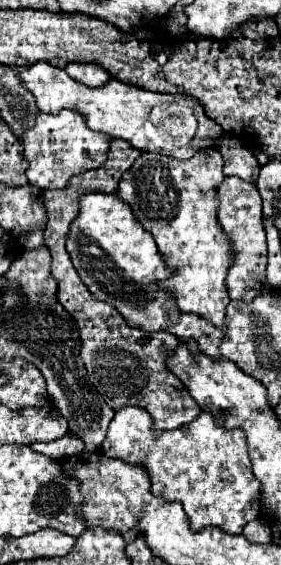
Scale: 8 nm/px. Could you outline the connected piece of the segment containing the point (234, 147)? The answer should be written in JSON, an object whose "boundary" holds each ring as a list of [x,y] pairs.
{"boundary":[[[221,135],[215,141],[215,147],[223,155],[225,161],[225,175],[237,175],[241,179],[247,179],[251,183],[257,181],[259,175],[259,163],[255,161],[255,155],[241,145],[241,141],[233,135]]]}

